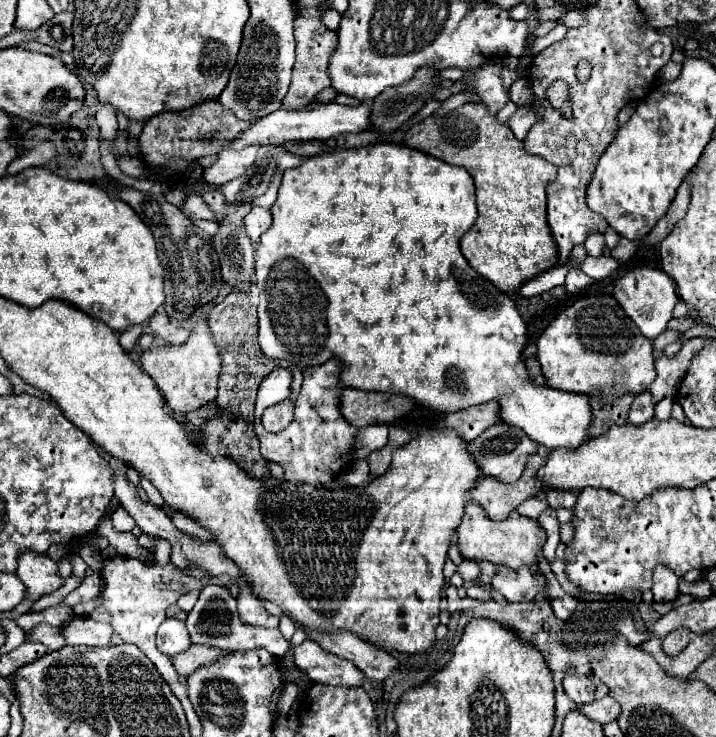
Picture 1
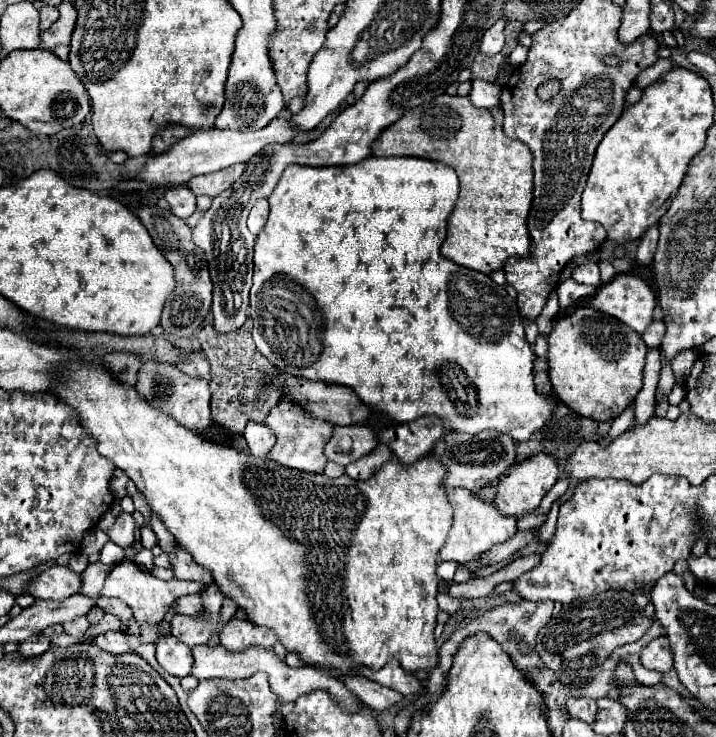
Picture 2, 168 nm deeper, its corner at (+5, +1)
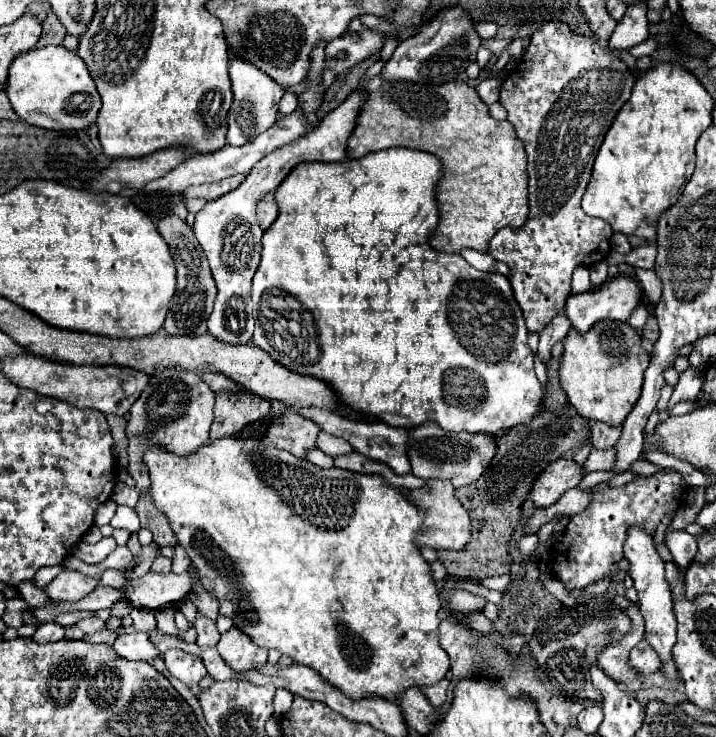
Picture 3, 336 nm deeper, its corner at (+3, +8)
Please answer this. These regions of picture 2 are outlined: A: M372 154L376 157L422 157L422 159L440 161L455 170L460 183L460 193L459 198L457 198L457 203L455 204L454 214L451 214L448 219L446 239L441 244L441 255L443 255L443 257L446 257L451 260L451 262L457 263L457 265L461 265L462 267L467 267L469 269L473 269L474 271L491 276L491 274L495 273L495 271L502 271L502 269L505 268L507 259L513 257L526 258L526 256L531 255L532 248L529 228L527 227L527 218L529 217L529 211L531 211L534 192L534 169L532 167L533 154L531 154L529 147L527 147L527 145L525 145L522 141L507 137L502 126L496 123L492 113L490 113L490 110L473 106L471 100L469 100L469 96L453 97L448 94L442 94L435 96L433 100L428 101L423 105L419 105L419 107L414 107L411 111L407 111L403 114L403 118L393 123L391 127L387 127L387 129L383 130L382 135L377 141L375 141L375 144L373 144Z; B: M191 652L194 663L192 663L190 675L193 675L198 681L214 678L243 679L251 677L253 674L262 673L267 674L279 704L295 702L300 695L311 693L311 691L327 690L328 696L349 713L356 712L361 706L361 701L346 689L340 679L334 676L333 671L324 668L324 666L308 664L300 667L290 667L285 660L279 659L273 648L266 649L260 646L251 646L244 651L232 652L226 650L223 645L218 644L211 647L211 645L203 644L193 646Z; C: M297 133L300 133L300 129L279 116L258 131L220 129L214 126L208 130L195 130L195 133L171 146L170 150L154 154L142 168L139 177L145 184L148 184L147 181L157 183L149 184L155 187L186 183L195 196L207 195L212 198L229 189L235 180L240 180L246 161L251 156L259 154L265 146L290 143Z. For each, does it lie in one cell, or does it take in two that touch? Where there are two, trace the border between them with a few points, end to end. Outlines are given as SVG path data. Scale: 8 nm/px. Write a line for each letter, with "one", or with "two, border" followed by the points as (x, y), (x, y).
A: one
B: one
C: two, border (245, 163), (239, 161), (216, 171), (196, 174), (188, 183)

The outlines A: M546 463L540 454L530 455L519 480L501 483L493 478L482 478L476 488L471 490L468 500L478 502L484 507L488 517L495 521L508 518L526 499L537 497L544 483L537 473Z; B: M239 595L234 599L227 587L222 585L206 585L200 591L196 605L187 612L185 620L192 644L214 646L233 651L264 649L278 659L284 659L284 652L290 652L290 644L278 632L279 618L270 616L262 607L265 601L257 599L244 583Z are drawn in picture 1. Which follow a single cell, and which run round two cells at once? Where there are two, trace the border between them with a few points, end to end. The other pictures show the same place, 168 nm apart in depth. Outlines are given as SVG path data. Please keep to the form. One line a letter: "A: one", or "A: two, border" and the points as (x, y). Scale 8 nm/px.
A: one
B: two, border (237, 599), (237, 614), (245, 623), (277, 631)

